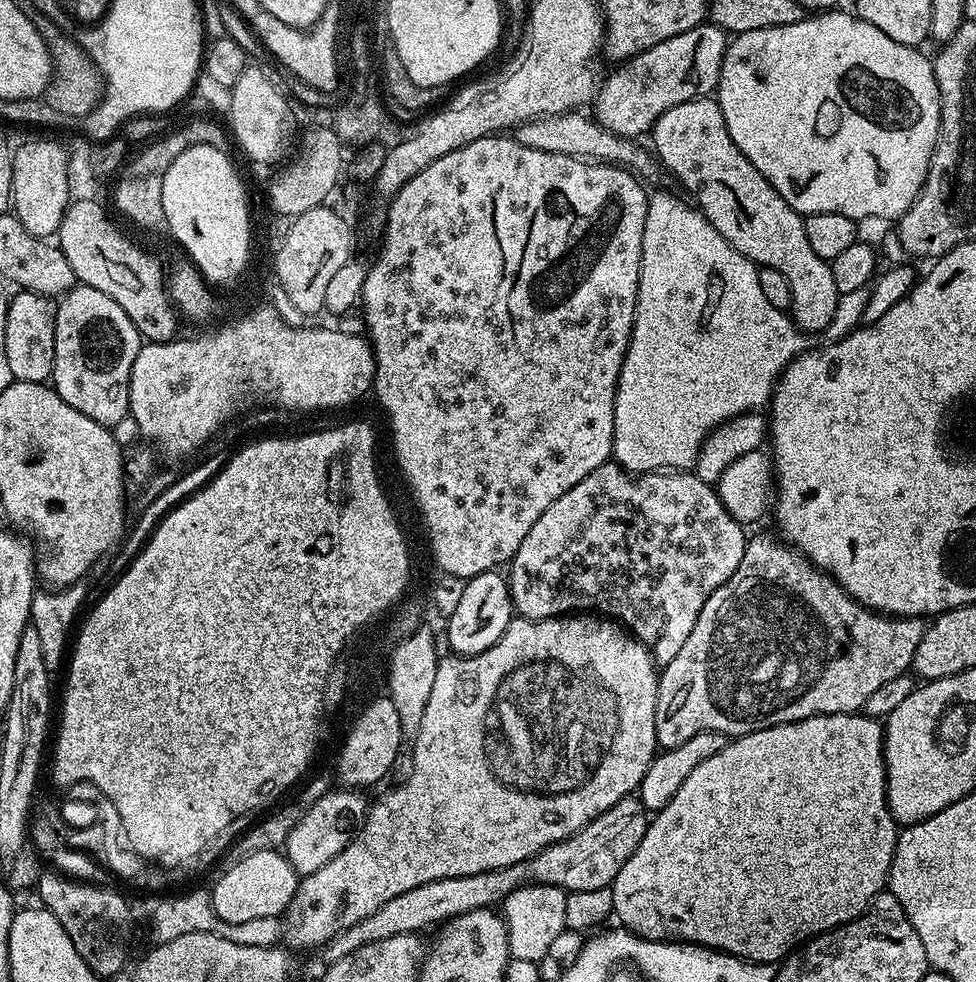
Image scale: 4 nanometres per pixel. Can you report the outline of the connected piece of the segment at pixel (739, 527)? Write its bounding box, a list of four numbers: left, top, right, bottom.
[506,462,746,666]

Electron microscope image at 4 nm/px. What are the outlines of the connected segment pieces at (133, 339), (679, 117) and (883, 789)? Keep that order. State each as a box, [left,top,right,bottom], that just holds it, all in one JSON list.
[[50,284,142,426],[650,96,841,334],[610,712,898,965]]

